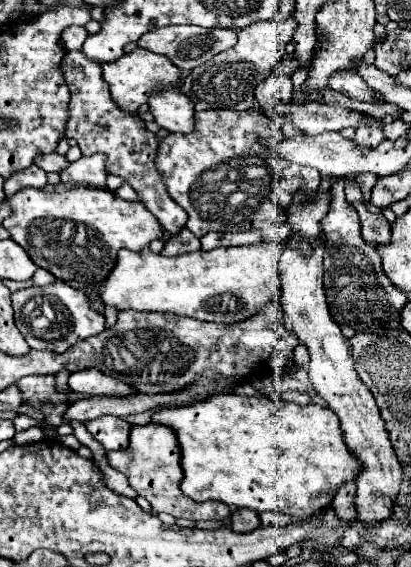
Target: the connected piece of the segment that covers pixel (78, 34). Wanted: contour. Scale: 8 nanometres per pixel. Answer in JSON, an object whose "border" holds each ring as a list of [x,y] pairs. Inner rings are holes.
{"border":[[[78,26],[66,28],[62,32],[62,46],[66,50],[80,50],[82,44],[84,44],[84,40],[86,40],[86,36],[88,36],[86,28],[78,28]]]}

